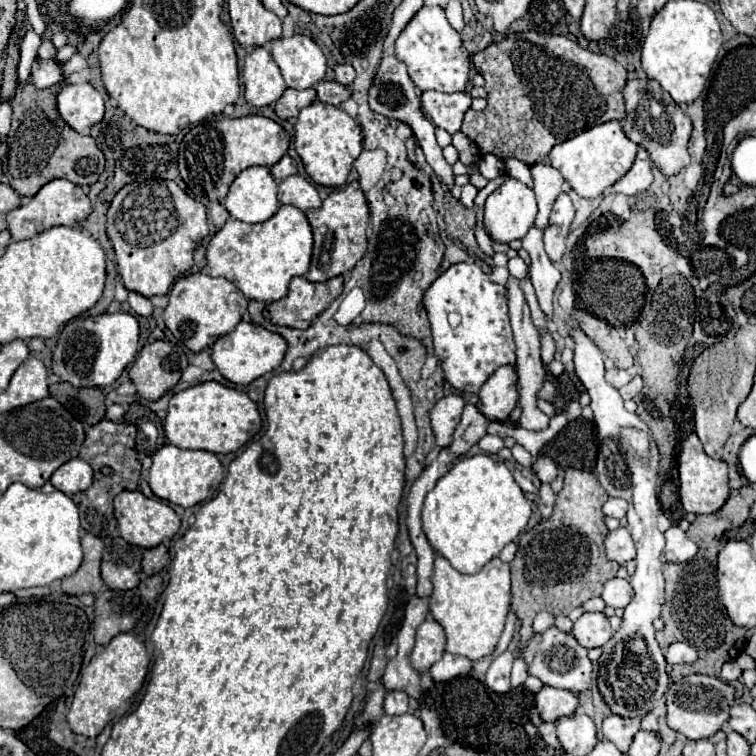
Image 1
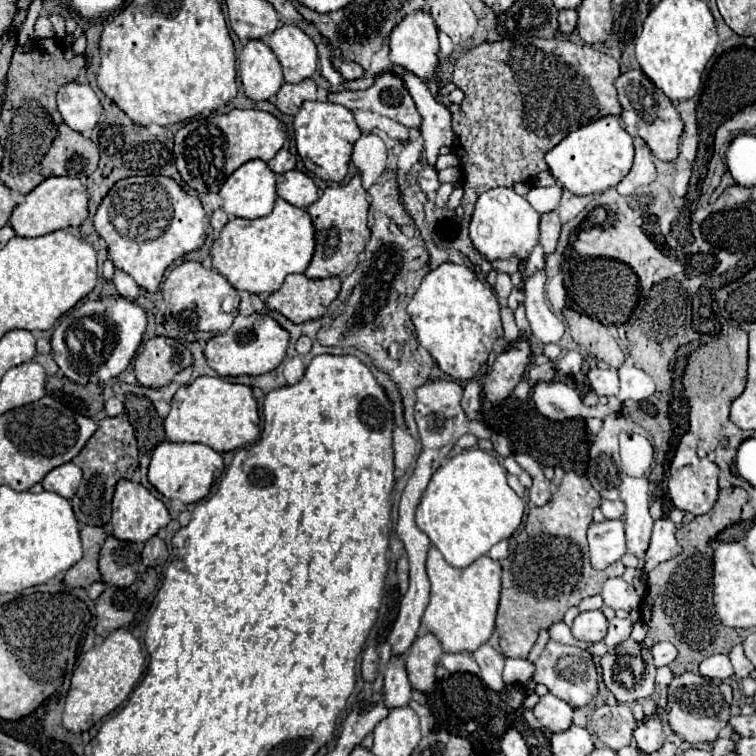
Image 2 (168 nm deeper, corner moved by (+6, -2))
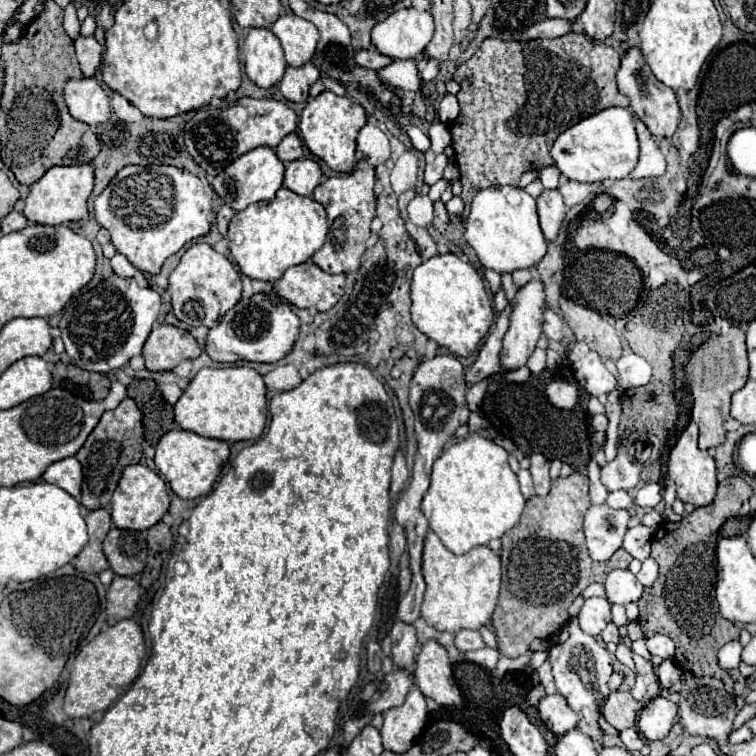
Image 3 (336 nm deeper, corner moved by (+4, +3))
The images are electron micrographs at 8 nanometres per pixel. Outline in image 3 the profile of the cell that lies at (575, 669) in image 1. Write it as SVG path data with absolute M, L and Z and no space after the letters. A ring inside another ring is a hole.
M572 617L568 621L568 633L570 633L570 637L562 645L552 647L552 651L550 651L550 663L552 663L552 675L554 675L556 691L578 713L578 717L580 717L578 729L582 733L586 733L594 741L596 751L602 751L604 731L598 725L598 719L600 719L600 701L606 699L608 693L610 693L608 679L610 679L612 671L614 671L612 669L614 659L608 653L608 649L596 637L584 633L578 627L578 619L576 617Z

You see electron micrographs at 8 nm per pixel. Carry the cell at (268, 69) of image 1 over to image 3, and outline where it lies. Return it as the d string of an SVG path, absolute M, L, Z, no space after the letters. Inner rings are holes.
M250 29L248 37L242 43L242 55L244 55L244 67L246 75L258 85L258 87L272 87L276 85L284 71L284 51L276 35L272 35L270 29Z

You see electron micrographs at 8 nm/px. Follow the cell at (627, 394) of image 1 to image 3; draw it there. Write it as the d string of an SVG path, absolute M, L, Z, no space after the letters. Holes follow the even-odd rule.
M626 351L616 361L616 367L620 371L620 389L622 391L632 389L632 387L642 387L652 377L652 367L648 365L648 361L632 351Z

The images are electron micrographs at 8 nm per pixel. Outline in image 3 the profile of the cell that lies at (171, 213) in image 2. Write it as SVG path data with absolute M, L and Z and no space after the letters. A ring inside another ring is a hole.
M128 165L116 173L110 185L96 197L94 201L94 215L96 221L110 231L112 243L118 253L126 255L128 261L144 271L144 273L158 273L162 263L182 249L188 241L208 235L210 225L214 221L212 211L212 197L204 191L202 181L186 169L170 167L170 165Z

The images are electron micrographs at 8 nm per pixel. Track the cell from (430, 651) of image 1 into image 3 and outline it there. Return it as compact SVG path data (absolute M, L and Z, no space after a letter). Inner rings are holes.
M424 643L420 655L416 657L416 687L426 697L434 699L444 707L464 707L464 697L460 695L460 687L456 687L456 679L450 667L452 665L448 653L440 643Z

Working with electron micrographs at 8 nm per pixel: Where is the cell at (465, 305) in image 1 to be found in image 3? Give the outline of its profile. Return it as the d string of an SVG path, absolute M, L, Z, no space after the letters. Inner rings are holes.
M454 253L430 257L414 269L412 289L412 323L438 345L448 347L458 357L470 357L480 341L488 335L494 311L484 283L476 269Z

